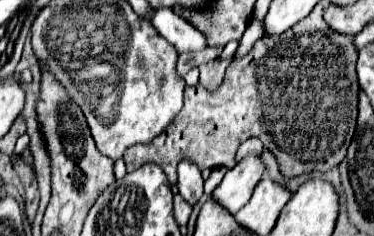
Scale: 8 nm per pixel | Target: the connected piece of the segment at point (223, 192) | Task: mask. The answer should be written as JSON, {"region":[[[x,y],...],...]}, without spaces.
{"region":[[[245,157],[231,171],[227,171],[223,181],[211,193],[211,199],[235,215],[251,199],[255,185],[261,181],[263,169],[261,157]]]}

